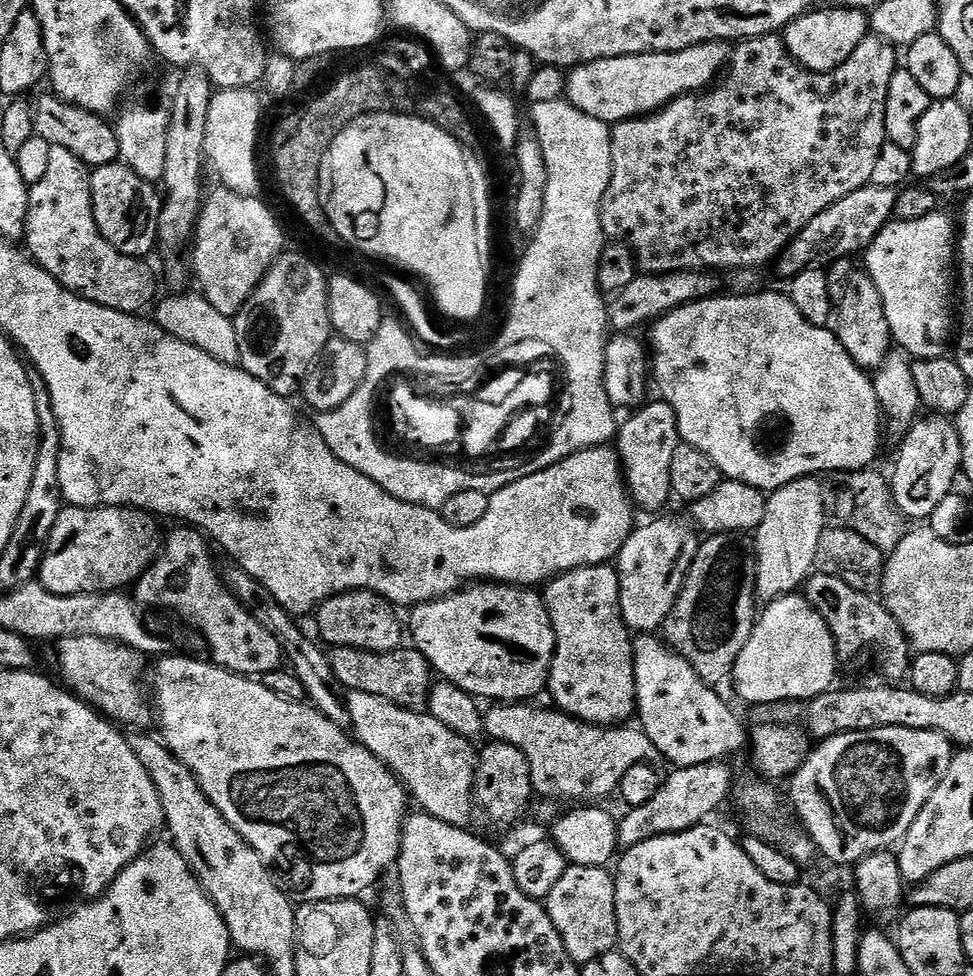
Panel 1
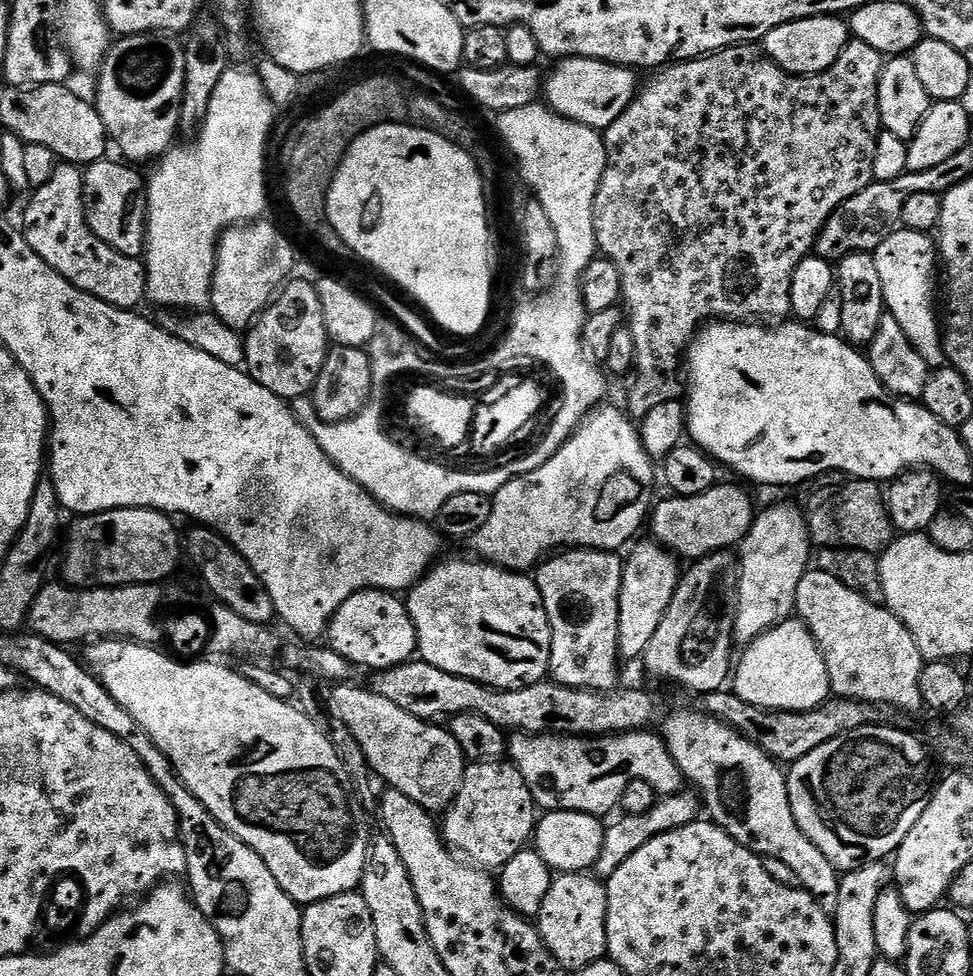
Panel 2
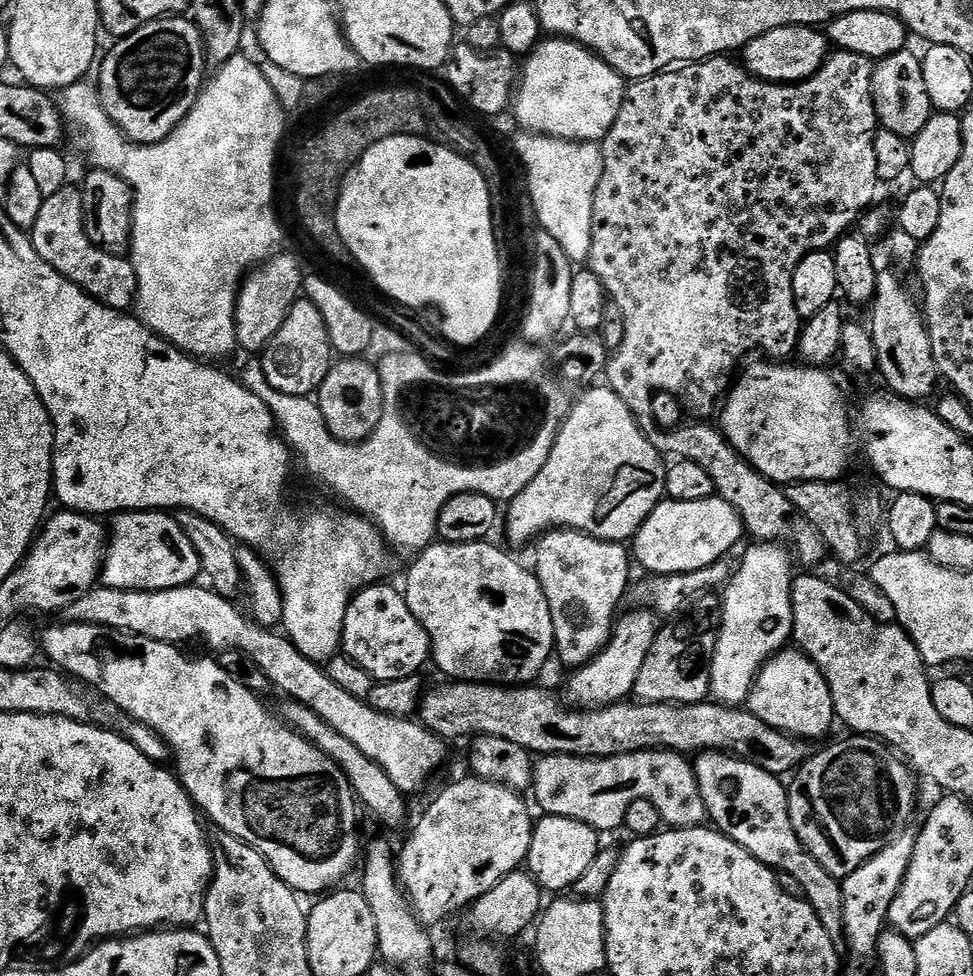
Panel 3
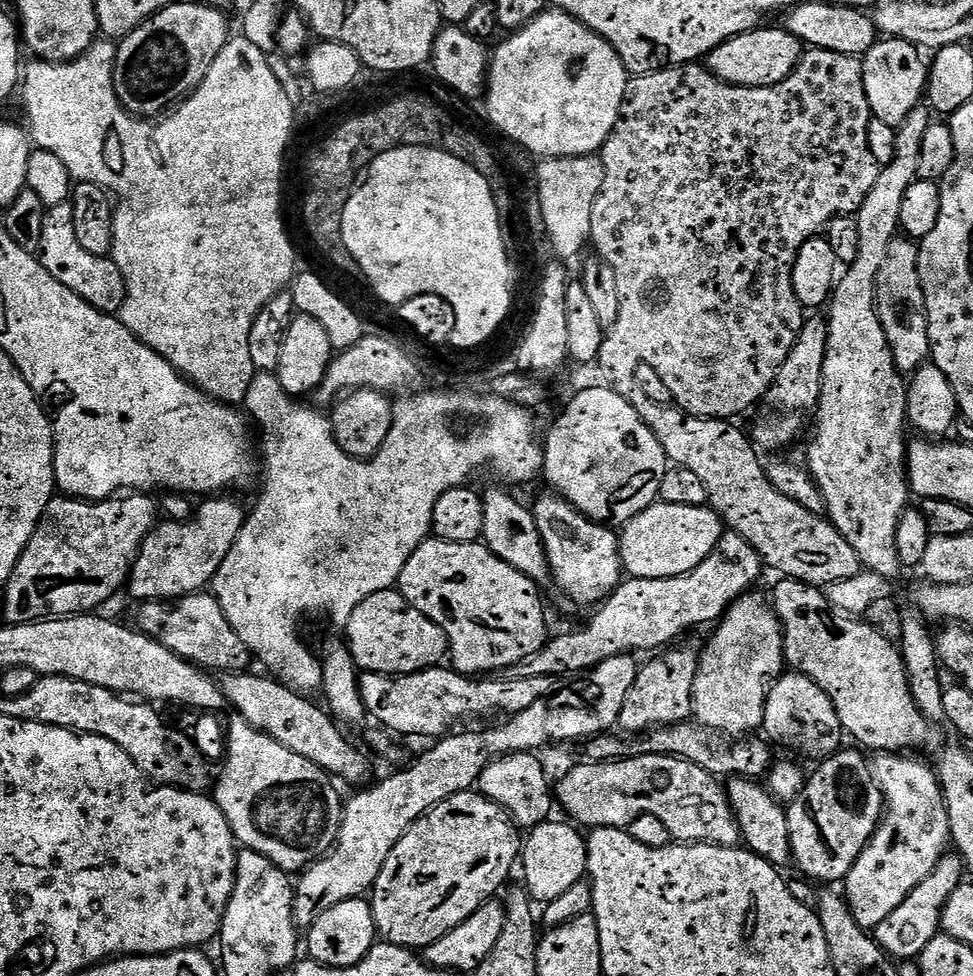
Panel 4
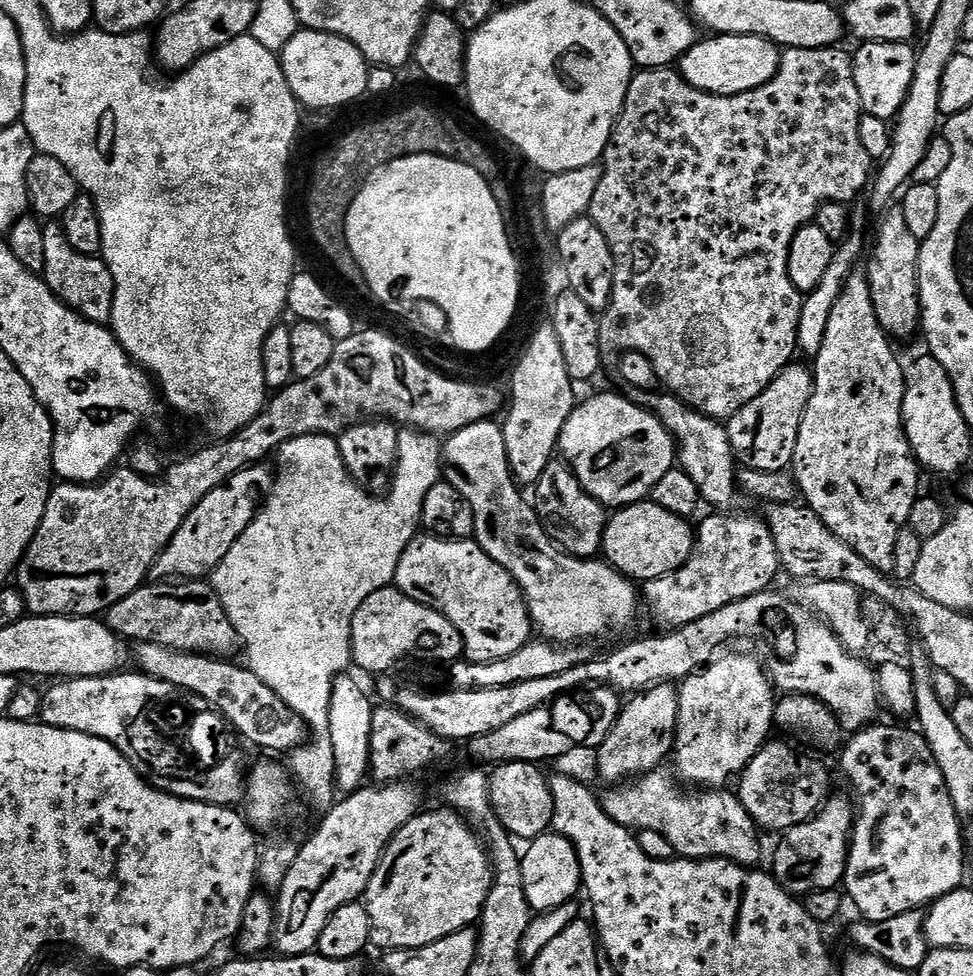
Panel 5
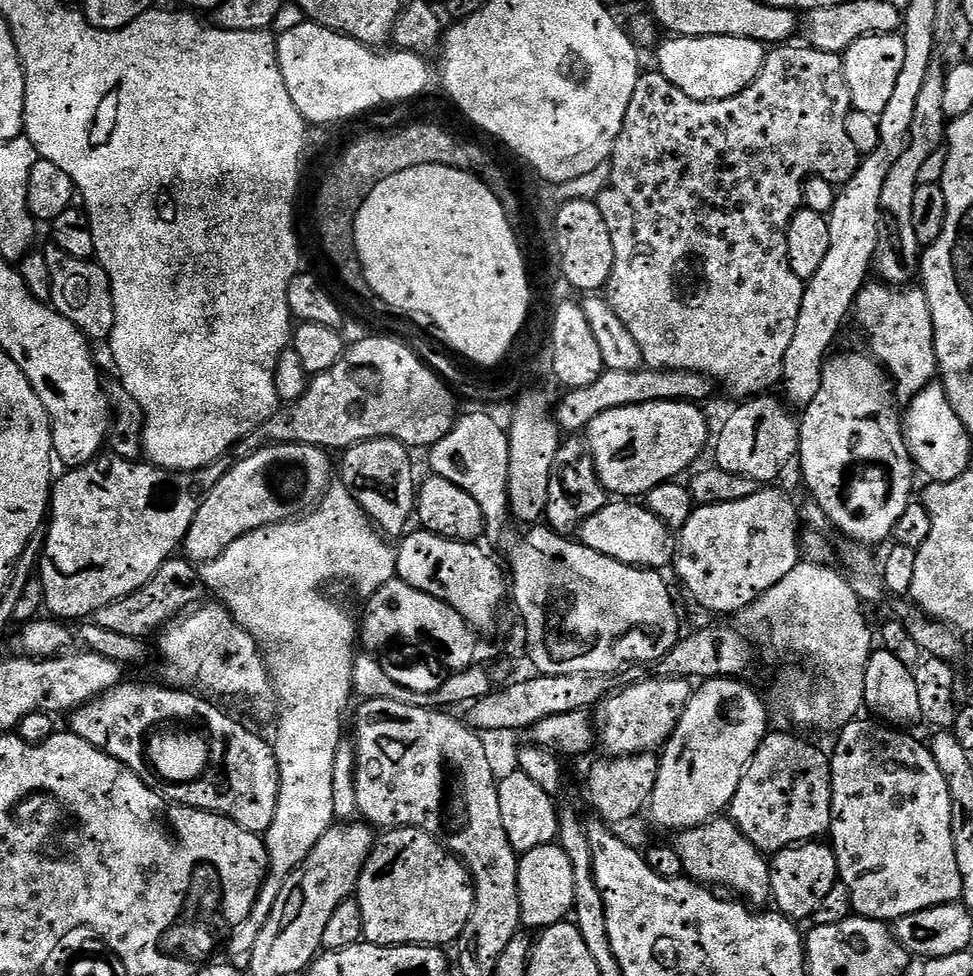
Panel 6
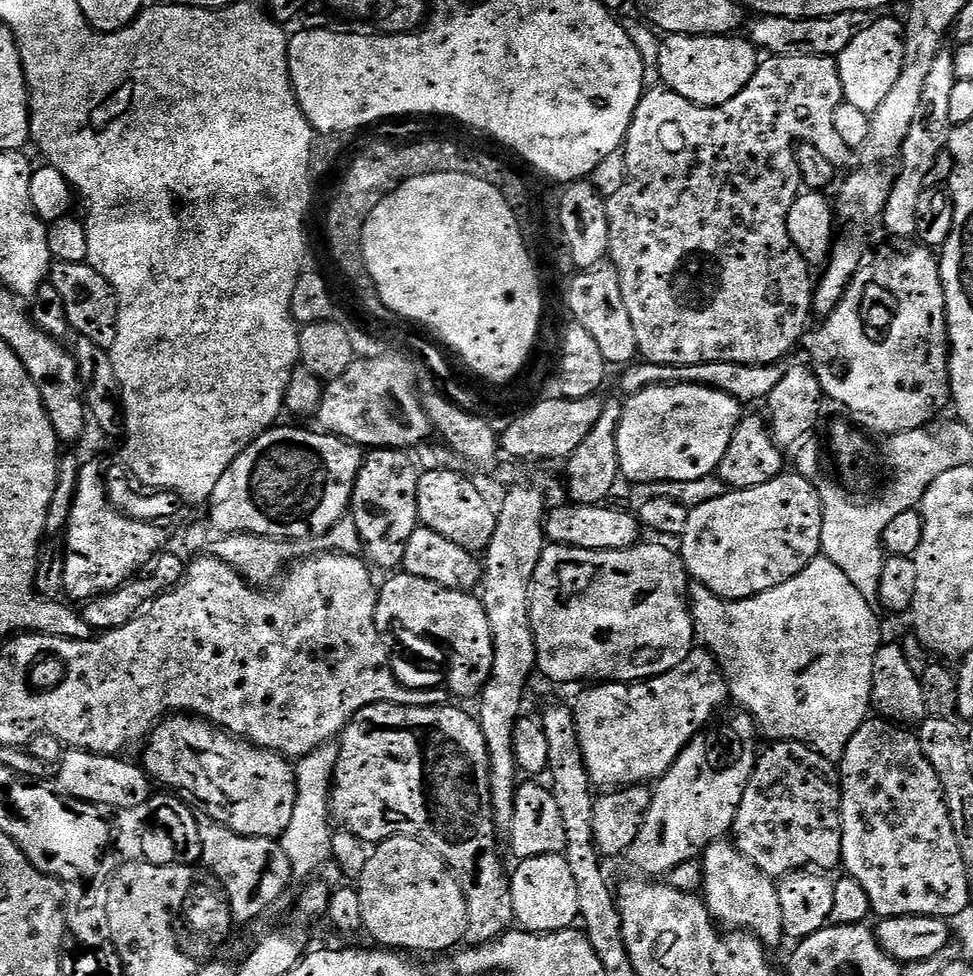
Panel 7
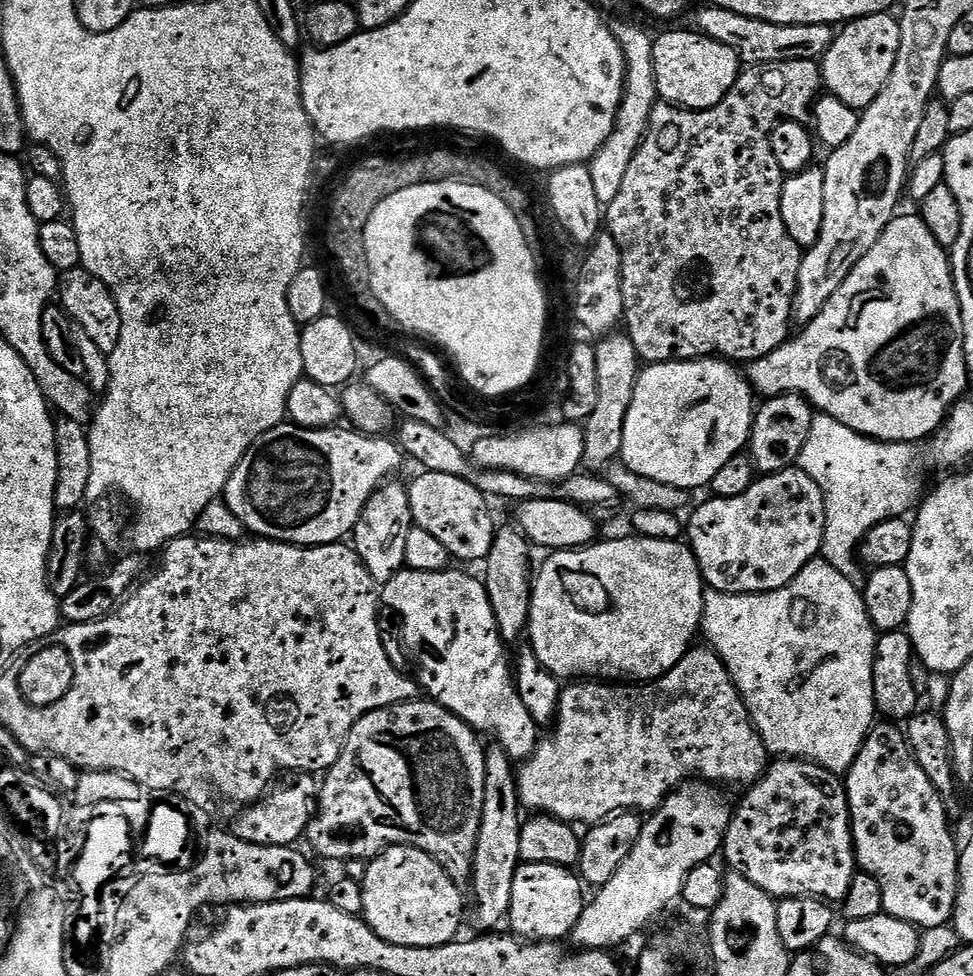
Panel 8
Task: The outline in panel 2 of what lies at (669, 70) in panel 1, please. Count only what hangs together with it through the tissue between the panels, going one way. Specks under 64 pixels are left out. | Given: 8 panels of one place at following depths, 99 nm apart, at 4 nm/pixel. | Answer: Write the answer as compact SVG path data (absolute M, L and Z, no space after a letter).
M564 58L552 73L546 76L546 104L553 112L565 116L579 124L585 124L597 130L609 128L630 106L638 91L637 73L631 68L622 68L619 64L607 64L605 60L581 60Z

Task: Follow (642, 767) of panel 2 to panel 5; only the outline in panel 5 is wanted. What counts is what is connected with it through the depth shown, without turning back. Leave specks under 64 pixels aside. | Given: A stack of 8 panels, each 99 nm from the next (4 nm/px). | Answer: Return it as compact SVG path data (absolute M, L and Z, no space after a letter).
M657 770L655 772L647 772L644 776L638 776L634 780L627 781L623 784L618 784L607 789L608 793L602 796L602 803L604 805L604 812L614 822L618 822L624 828L629 830L658 830L658 834L662 834L662 838L666 838L666 842L670 842L670 846L674 846L677 857L686 860L732 860L735 864L742 864L745 866L756 866L760 860L760 836L755 822L750 818L750 814L742 806L739 795L728 793L728 790L688 790L692 792L683 792L679 788L677 777L671 771Z

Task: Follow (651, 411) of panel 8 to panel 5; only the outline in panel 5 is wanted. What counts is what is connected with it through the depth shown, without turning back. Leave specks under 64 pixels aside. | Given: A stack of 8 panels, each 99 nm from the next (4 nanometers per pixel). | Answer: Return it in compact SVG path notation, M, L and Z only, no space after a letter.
M627 395L581 399L562 430L559 451L563 459L571 464L578 482L582 482L584 489L609 510L647 501L662 474L669 472L678 460L677 441L673 440L666 426L654 413L638 407Z

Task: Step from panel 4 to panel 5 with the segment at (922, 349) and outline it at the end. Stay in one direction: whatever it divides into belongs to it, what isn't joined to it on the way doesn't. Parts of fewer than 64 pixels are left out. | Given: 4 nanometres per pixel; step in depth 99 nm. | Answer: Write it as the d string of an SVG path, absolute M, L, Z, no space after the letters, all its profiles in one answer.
M892 210L883 217L880 229L876 232L876 249L872 252L872 262L866 267L866 275L870 282L870 294L874 298L874 314L878 314L878 322L893 341L908 340L919 333L922 328L920 310L920 275L918 274L918 258L920 257L921 240L914 238L914 233L906 226L906 218L899 210Z

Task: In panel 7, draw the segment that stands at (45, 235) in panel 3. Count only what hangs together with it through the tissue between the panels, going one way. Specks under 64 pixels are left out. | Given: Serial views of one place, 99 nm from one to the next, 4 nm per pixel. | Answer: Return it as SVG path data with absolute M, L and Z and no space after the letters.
M55 261L50 269L50 283L62 297L62 306L66 306L66 318L69 329L77 337L88 338L95 345L110 350L118 334L118 302L116 291L87 262Z

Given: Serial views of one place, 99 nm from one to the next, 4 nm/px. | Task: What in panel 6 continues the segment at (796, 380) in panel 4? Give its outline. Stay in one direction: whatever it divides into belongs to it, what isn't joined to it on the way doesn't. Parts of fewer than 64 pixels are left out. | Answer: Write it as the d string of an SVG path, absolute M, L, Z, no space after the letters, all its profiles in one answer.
M761 394L745 399L737 403L740 405L725 418L720 437L714 440L715 467L730 474L742 474L742 478L750 478L757 485L764 486L779 481L776 479L787 470L788 463L797 459L800 451L799 419L795 415L792 417L793 409L779 395L772 395L776 394Z

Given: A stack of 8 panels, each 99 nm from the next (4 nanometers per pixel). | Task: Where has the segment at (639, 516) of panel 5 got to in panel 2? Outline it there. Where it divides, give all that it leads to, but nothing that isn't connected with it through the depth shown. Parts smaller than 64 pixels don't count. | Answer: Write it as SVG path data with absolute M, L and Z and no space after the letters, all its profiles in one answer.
M717 483L715 488L706 490L706 494L697 496L672 496L655 505L650 512L651 535L657 544L663 544L669 552L688 562L695 562L701 556L708 556L711 552L723 552L739 545L752 528L754 511L752 512L752 500L740 488L732 484Z

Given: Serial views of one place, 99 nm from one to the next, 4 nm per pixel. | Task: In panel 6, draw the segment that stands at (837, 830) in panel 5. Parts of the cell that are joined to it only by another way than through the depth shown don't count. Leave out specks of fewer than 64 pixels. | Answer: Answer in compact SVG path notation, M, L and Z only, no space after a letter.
M824 842L795 844L792 848L775 853L771 857L770 867L771 899L774 904L776 900L775 907L781 914L797 922L811 921L822 898L826 898L826 894L830 894L832 887L838 883L836 854Z

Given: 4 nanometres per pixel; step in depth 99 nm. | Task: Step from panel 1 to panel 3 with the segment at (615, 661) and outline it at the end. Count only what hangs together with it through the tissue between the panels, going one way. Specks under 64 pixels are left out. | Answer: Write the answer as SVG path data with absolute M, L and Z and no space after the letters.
M554 528L550 532L544 533L535 541L534 549L536 548L536 564L534 563L534 571L538 582L542 586L542 590L546 594L546 602L550 602L550 618L554 622L554 638L556 639L556 646L554 649L555 655L560 656L562 663L568 667L568 670L575 670L584 664L588 664L597 656L605 646L608 645L608 640L612 637L612 629L614 621L617 619L618 612L616 607L620 604L620 599L624 596L624 591L628 588L628 560L630 564L630 552L623 543L615 540L599 540L593 536L587 536L585 532L576 532L573 528Z

